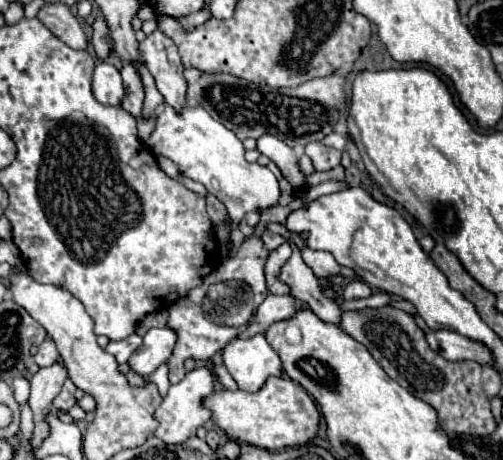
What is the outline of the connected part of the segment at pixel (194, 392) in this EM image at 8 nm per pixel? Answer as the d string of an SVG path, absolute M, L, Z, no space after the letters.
M199 366L191 372L187 372L179 384L173 384L169 388L169 394L163 398L161 406L155 412L155 418L159 422L155 436L167 444L183 444L187 438L191 438L195 434L195 430L211 418L211 410L203 406L203 400L213 394L213 386L215 386L215 376L213 376L211 368L207 368L207 366Z

